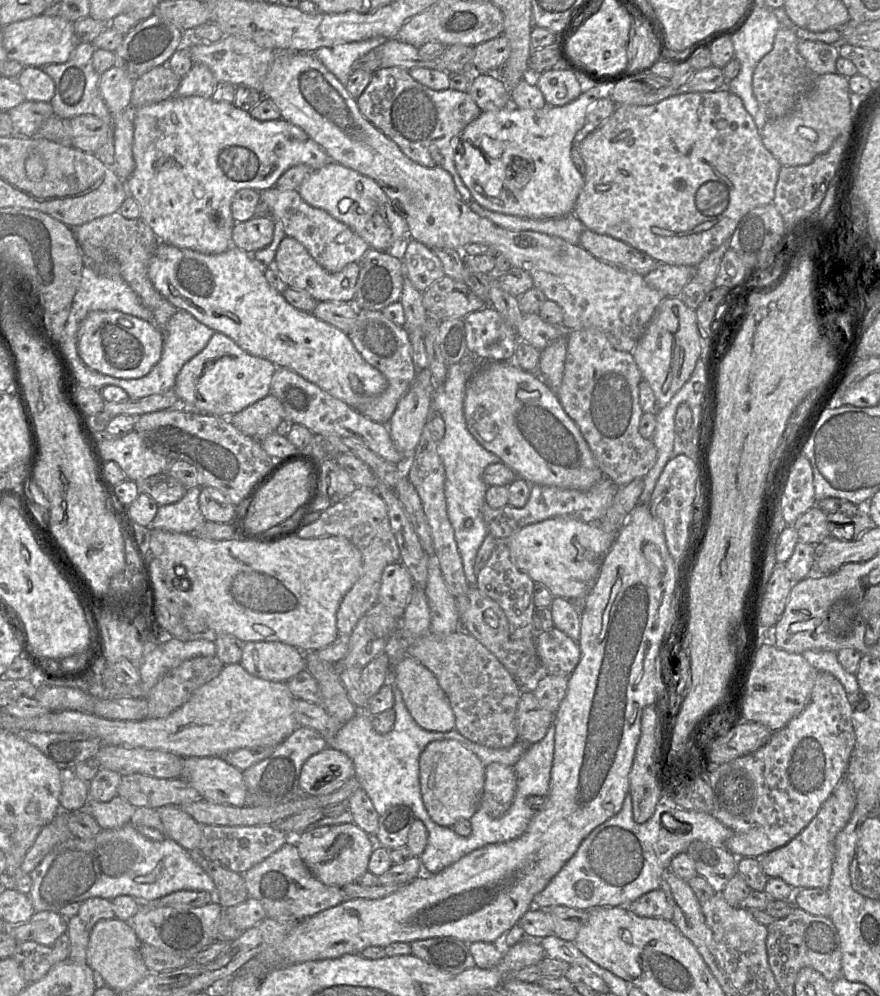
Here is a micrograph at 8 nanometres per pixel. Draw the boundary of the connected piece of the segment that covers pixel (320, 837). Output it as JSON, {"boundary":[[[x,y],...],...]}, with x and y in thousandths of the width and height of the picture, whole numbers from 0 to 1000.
{"boundary":[[[390,826],[348,832],[335,842],[340,858],[352,876],[366,887],[389,892],[406,886],[418,874],[427,846],[403,826]]]}

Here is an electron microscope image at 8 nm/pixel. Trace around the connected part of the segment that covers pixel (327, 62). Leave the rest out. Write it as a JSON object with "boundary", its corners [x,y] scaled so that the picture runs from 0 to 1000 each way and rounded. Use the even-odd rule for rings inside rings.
{"boundary":[[[427,37],[407,42],[364,47],[356,54],[392,85],[400,72],[401,63],[440,40],[435,37]]]}

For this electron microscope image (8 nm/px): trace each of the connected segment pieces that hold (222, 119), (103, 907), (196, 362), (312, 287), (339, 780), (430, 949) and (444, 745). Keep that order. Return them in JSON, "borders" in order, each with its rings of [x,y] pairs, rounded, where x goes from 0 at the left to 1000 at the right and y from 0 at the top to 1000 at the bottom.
{"borders":[[[[198,95],[176,104],[149,109],[149,118],[153,170],[142,182],[142,187],[145,195],[158,205],[158,219],[184,244],[231,255],[250,255],[264,247],[268,223],[263,203],[272,191],[298,193],[313,188],[318,177],[333,167],[348,166],[359,171],[378,163],[349,134],[330,122],[320,118],[294,121],[265,103],[242,98]]],[[[101,902],[91,909],[89,917],[77,923],[76,939],[80,945],[77,965],[98,968],[102,937],[114,924],[128,923],[131,918],[126,904]]],[[[244,333],[234,348],[207,368],[197,392],[213,411],[260,420],[308,396],[314,371],[306,361],[281,354],[259,337]]],[[[324,238],[313,256],[309,266],[325,283],[328,289],[348,292],[361,303],[394,303],[401,304],[405,296],[405,286],[409,274],[407,263],[394,265],[383,274],[373,273],[363,266],[349,250],[338,241]]],[[[374,749],[351,760],[344,767],[340,789],[353,799],[372,798],[402,780],[399,762]]],[[[501,940],[472,944],[466,950],[467,958],[486,968],[520,978],[541,970],[533,953],[534,948],[514,940]]],[[[519,743],[489,745],[477,758],[476,783],[481,807],[498,828],[514,830],[520,823],[533,823],[543,813],[551,785],[547,763]]]]}

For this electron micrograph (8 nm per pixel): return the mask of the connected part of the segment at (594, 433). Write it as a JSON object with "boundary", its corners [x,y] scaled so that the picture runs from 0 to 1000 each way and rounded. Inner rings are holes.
{"boundary":[[[645,332],[641,374],[633,398],[657,428],[680,469],[701,488],[731,481],[747,461],[741,442],[731,440],[725,433],[731,417],[726,404],[728,382],[730,376],[718,354],[700,351],[684,333]]]}

